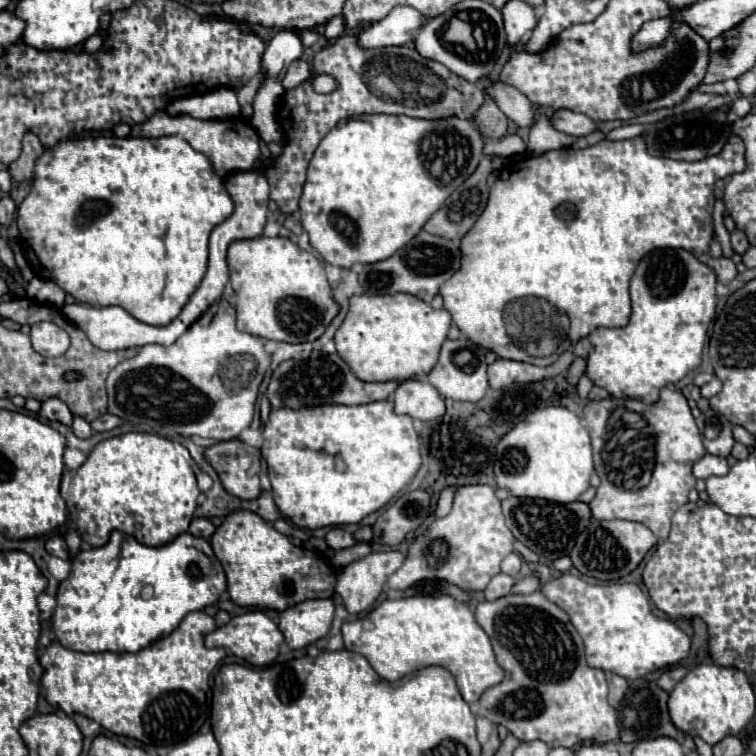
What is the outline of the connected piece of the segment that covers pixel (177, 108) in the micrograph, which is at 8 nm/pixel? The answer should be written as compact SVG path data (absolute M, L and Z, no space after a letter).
M221 88L207 92L203 96L177 100L167 108L167 112L169 114L185 112L191 114L193 118L231 118L239 114L239 108L233 108L233 104L239 104L235 92L229 88Z

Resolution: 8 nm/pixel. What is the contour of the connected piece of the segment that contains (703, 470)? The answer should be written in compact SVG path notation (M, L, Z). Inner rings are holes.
M705 454L695 466L693 466L693 476L707 480L709 476L725 476L729 472L727 460L721 456Z

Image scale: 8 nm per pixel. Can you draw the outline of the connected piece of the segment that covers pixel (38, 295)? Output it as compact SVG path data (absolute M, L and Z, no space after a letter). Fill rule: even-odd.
M33 278L27 284L27 296L43 304L53 304L57 308L65 304L65 292L55 282L43 280L43 278Z

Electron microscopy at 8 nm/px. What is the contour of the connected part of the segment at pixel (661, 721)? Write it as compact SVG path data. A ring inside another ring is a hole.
M645 678L629 682L629 690L627 690L625 698L621 700L621 704L617 708L617 726L619 726L619 732L621 732L621 736L619 736L621 742L643 742L643 740L667 736L667 738L677 740L687 750L695 750L693 738L673 726L673 722L669 718L667 700L669 700L669 694L665 690L661 690L655 682L649 682Z

